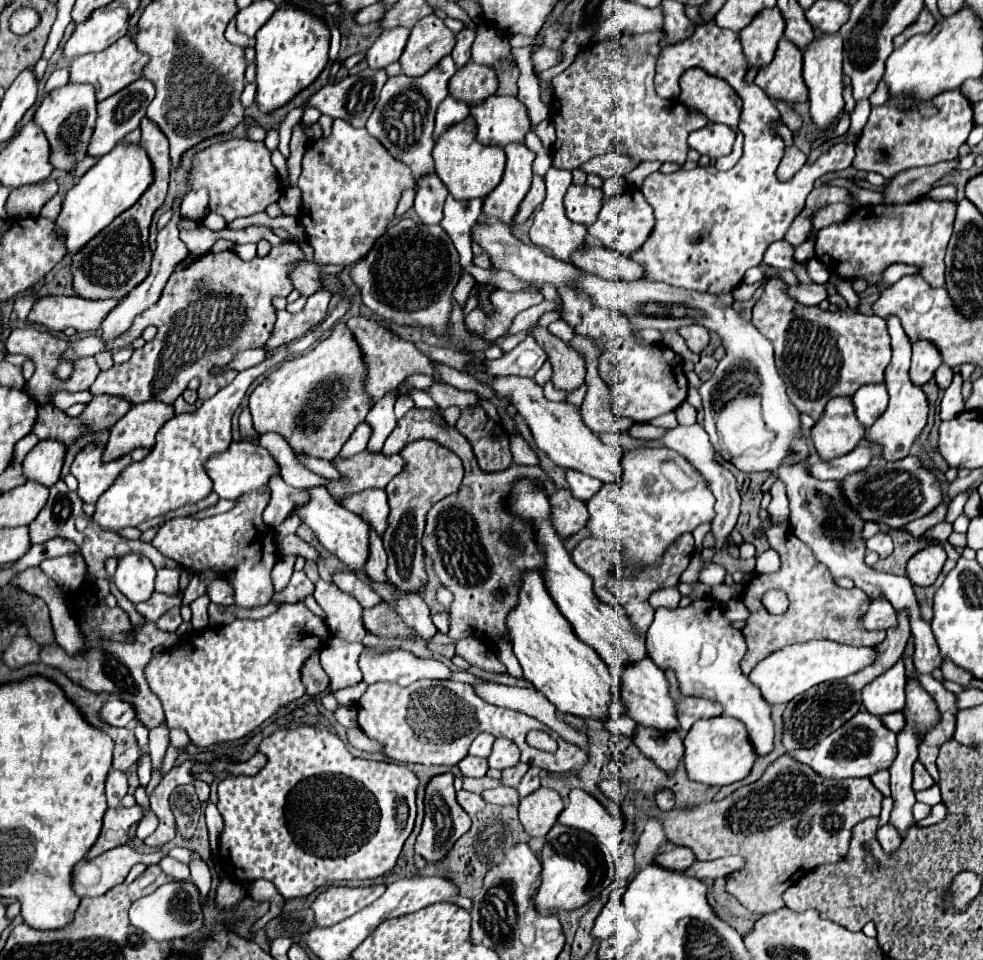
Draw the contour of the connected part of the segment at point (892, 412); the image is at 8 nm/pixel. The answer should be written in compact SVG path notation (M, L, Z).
M895 315L887 317L887 329L889 329L891 347L893 347L893 359L891 359L891 365L887 367L887 373L885 373L885 385L887 385L887 391L889 391L889 405L887 405L885 413L867 431L867 439L879 441L879 445L883 445L883 457L887 461L897 461L897 459L903 459L903 457L909 455L911 443L915 441L915 437L921 433L921 429L927 423L929 407L927 407L925 393L909 377L911 341L907 339L907 333L903 331L901 321Z

